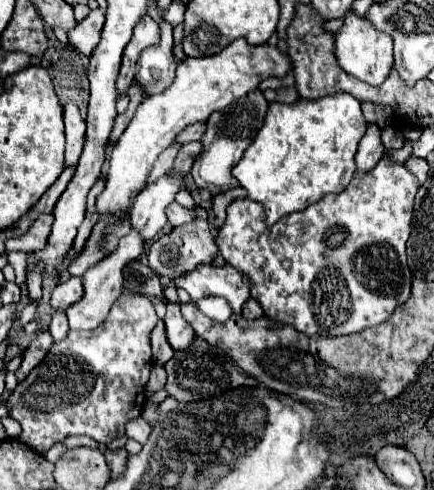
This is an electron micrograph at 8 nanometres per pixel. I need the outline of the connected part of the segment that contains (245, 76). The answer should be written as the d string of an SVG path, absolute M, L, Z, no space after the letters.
M245 38L231 42L223 52L207 58L185 58L177 66L175 82L161 94L145 98L129 126L115 142L111 150L111 168L107 174L107 186L97 196L99 214L121 214L131 208L135 196L143 188L149 170L157 156L173 144L175 136L195 122L207 122L215 110L223 110L233 100L247 96L259 86L261 80L271 76L287 76L291 72L291 58L277 46L251 46Z

